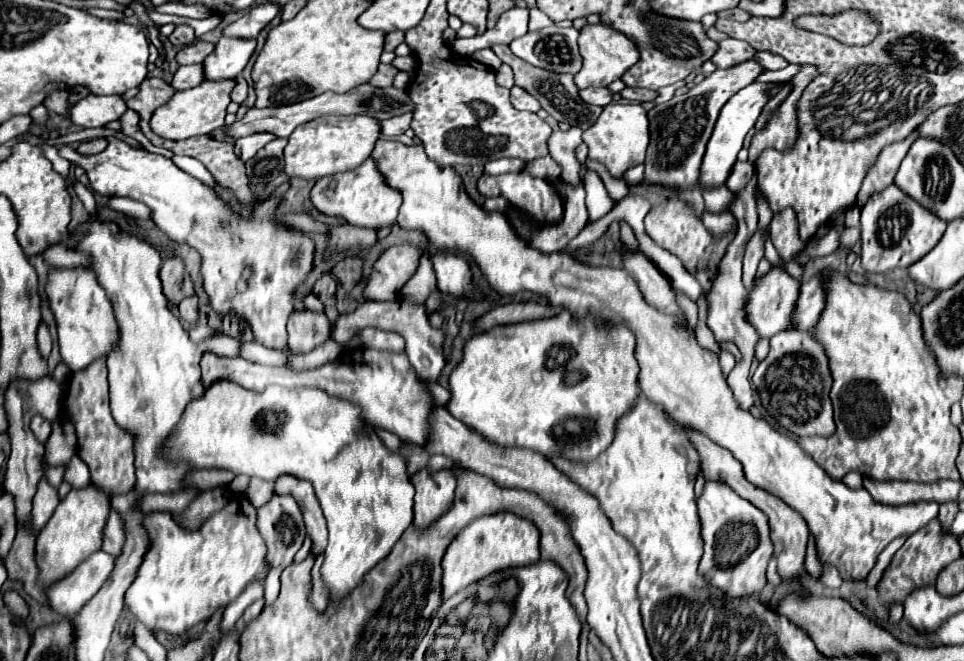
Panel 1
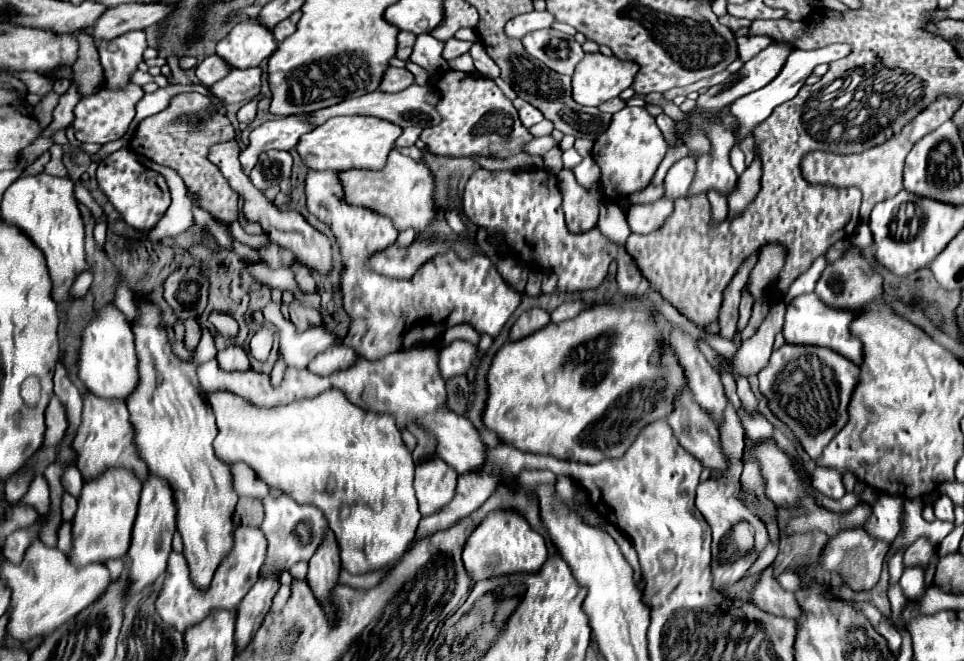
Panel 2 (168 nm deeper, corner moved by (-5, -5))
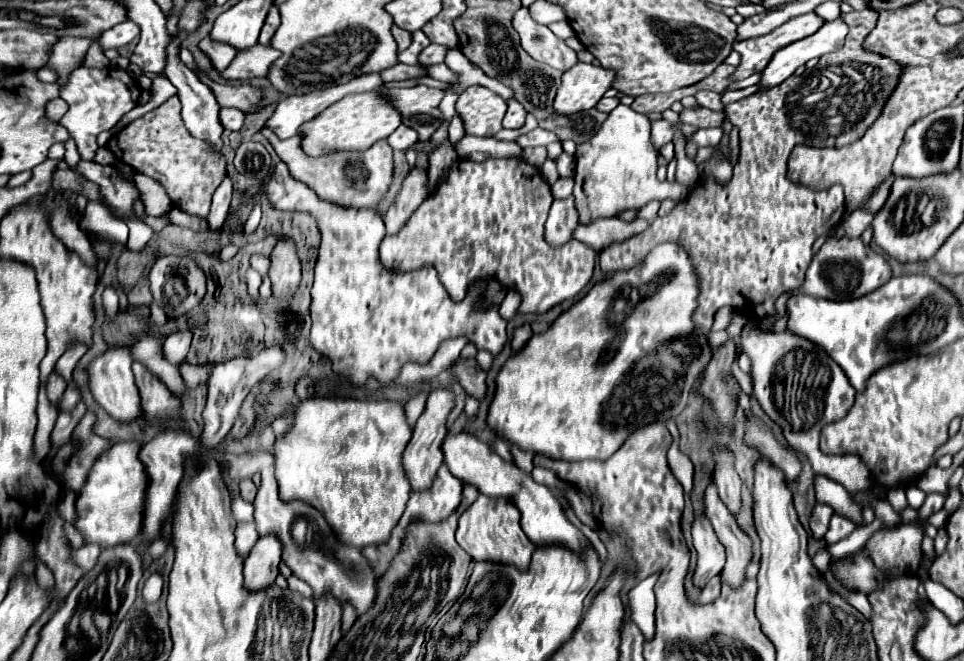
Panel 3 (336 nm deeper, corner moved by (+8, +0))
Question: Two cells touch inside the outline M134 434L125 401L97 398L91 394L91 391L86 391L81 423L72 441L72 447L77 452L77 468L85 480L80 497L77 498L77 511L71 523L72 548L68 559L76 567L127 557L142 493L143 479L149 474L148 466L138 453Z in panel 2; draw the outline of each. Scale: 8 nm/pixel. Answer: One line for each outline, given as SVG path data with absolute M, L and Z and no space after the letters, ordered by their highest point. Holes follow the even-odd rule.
M86 391L81 423L72 441L77 452L77 468L84 480L92 480L112 467L127 468L134 471L138 478L147 478L149 469L138 453L134 434L125 401L97 398L91 391Z
M112 467L92 480L84 482L77 511L71 523L72 548L68 557L76 567L105 563L111 559L126 559L142 493L143 479L134 471Z

